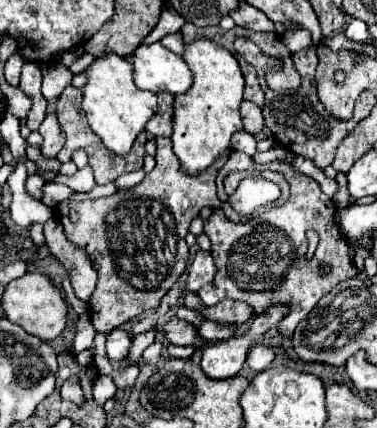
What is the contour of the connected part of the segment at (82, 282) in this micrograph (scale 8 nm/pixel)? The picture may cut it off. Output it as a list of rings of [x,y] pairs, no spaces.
[[[48,220],[44,224],[44,236],[46,236],[46,246],[50,248],[52,256],[56,256],[60,264],[64,264],[64,268],[68,270],[74,294],[80,300],[88,302],[98,280],[98,272],[92,264],[92,258],[84,252],[84,248],[74,246],[66,240],[62,232],[62,224],[56,220]]]

